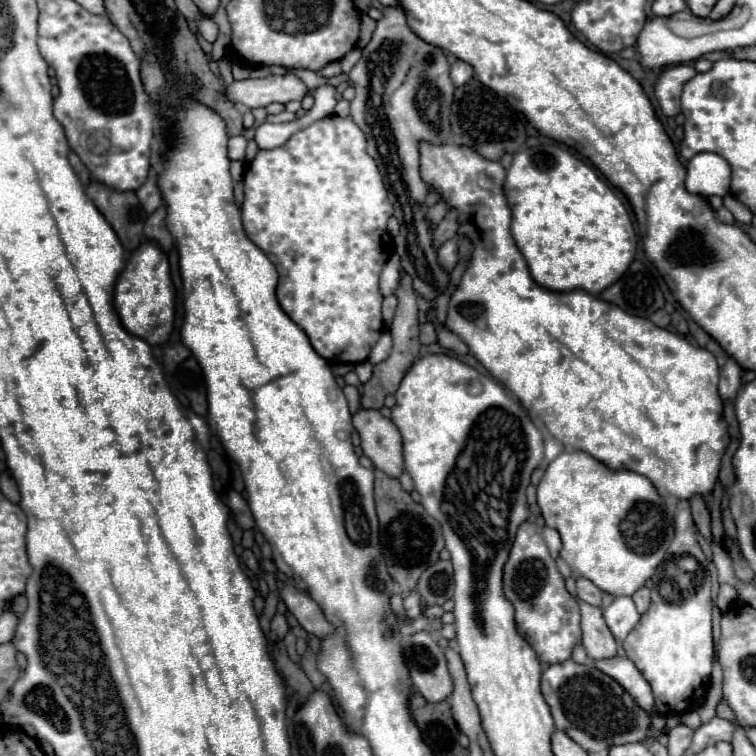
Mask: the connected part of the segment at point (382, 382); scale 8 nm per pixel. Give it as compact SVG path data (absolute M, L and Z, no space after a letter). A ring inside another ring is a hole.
M408 275L402 279L400 287L396 289L396 297L398 297L398 309L396 309L394 321L390 325L390 335L392 335L394 347L392 347L392 353L390 353L390 357L386 361L374 365L374 375L364 385L362 407L366 407L366 409L382 409L384 407L384 399L388 395L396 393L406 369L418 359L418 351L420 351L420 341L418 341L418 305L416 305L416 295L414 295L412 281L410 281Z

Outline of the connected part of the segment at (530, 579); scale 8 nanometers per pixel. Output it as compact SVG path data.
M524 521L518 529L510 559L504 565L504 593L514 603L517 631L528 639L538 659L550 665L570 659L572 647L582 639L580 609L576 599L566 591L564 577L550 557L542 529L536 523Z

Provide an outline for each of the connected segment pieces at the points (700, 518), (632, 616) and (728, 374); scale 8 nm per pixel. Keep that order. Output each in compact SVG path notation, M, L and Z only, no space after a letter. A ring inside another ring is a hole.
M700 495L692 497L690 499L690 507L692 507L692 517L694 517L694 523L698 527L698 531L702 533L702 537L712 543L712 531L710 531L710 511L706 509L706 503Z
M616 597L612 601L612 605L608 605L604 609L604 619L606 619L612 635L622 641L634 629L634 625L640 621L640 615L636 611L632 597Z
M728 359L726 365L722 367L720 371L720 397L726 401L734 401L736 397L736 391L740 387L740 379L742 379L742 367L734 361L734 359Z

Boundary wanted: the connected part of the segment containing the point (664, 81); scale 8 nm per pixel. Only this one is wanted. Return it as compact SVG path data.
M674 65L660 73L656 81L656 99L666 117L676 117L680 113L680 95L686 81L696 75L692 65Z

